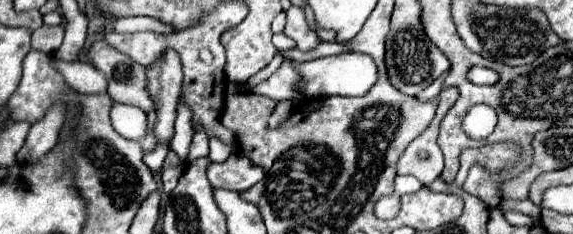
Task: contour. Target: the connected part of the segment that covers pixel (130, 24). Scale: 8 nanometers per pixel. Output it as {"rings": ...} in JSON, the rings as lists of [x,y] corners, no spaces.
{"rings":[[[127,17],[127,19],[115,19],[113,31],[173,31],[171,25],[159,23],[151,17]]]}

